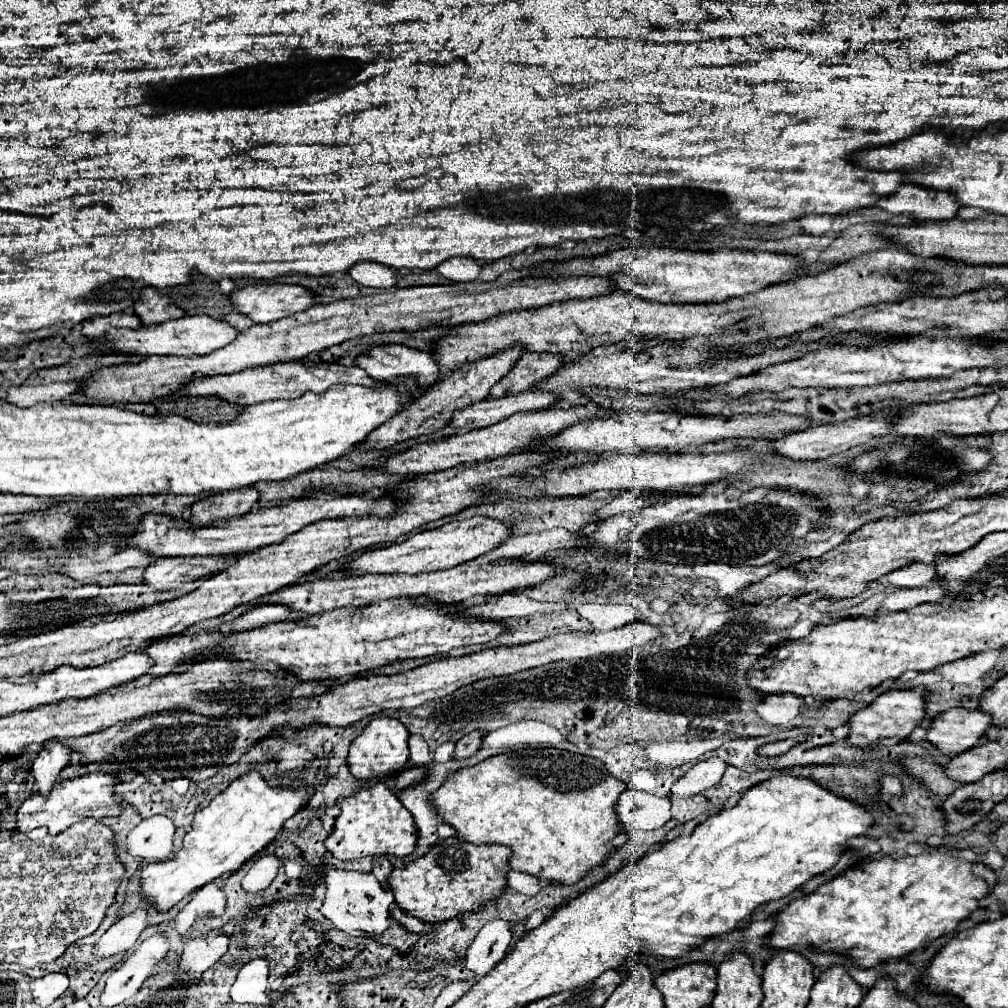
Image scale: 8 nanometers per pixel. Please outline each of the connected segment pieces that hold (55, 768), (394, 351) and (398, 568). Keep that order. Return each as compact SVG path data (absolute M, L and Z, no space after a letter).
M48 742L46 748L34 760L32 770L30 770L34 780L36 780L36 792L38 794L50 794L52 786L58 780L58 774L68 764L70 764L68 746L64 746L60 742Z
M384 344L368 348L354 358L354 364L364 368L372 378L384 382L398 380L402 376L416 376L422 386L432 386L440 374L438 364L430 352L420 352L402 344Z
M474 516L468 520L448 522L436 530L418 532L402 544L392 544L386 548L364 552L362 556L346 562L344 572L346 576L362 576L362 574L422 574L422 572L446 570L490 552L508 536L510 536L510 528L504 522Z

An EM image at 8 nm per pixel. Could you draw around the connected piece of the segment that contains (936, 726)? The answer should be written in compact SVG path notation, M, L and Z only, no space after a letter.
M946 710L932 720L926 740L934 744L940 754L960 754L982 740L982 734L990 722L992 718L980 710Z

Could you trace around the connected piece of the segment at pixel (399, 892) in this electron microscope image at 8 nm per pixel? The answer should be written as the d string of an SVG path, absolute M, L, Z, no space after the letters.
M448 838L444 842L438 842L426 856L414 860L414 862L408 862L400 870L394 870L388 878L388 884L390 884L390 890L394 892L396 904L402 910L406 910L408 914L412 914L414 918L418 918L422 922L430 922L430 924L446 922L456 916L468 914L468 912L478 912L482 904L498 898L498 894L502 894L502 890L506 888L506 874L510 870L510 866L508 866L510 854L512 854L512 850L506 846L498 846L498 844L478 846L478 844L464 842L460 838Z

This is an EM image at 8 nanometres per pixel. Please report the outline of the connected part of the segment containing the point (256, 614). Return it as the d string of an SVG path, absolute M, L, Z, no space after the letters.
M258 606L258 608L250 608L248 612L240 614L238 618L232 620L234 632L244 632L244 630L252 630L256 626L268 624L268 622L280 622L280 620L288 620L294 614L286 608L286 606Z

